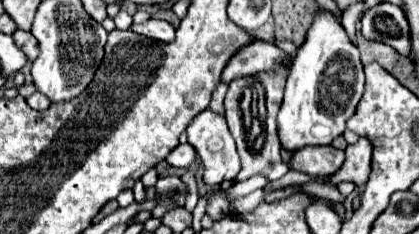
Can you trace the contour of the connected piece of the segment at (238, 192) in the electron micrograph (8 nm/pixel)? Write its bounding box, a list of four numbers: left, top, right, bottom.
[224,175,269,203]

